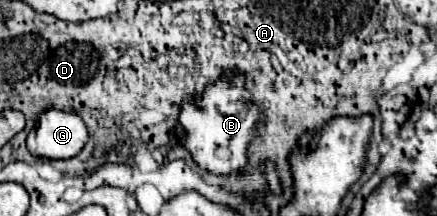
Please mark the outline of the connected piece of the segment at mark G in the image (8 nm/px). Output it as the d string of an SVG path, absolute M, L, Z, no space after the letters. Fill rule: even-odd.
M45 110L35 128L27 134L27 150L33 156L51 160L65 160L77 156L89 134L83 120L77 114L61 110Z

